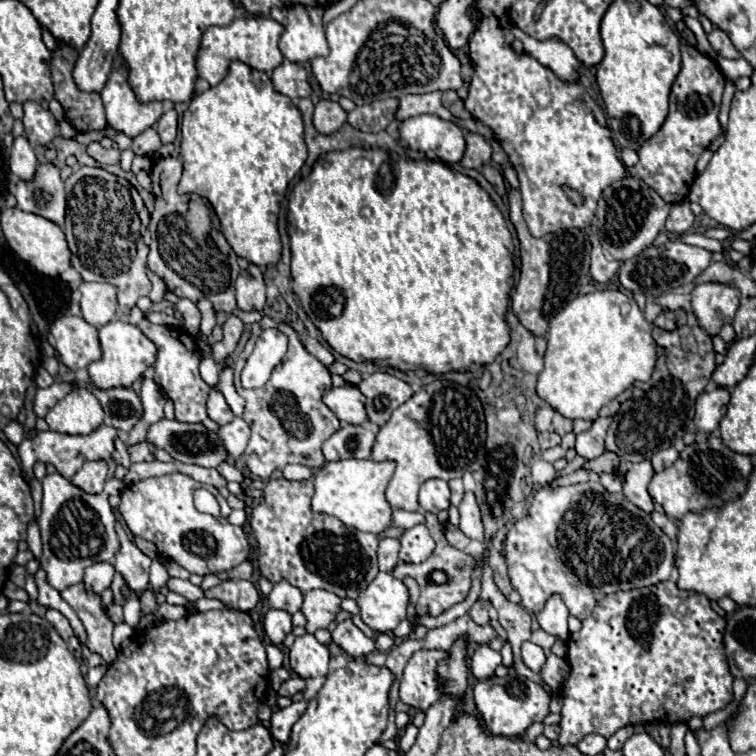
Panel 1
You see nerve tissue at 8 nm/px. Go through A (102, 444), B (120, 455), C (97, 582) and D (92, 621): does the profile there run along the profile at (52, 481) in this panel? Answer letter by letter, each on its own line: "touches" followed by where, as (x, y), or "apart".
A: touches (62, 476)
B: apart
C: touches (94, 563)
D: touches (71, 585)

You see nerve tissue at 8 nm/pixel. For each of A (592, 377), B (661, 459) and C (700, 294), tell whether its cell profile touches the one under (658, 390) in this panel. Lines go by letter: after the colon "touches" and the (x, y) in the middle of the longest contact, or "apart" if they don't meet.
A: touches (656, 359)
B: touches (660, 448)
C: touches (702, 328)

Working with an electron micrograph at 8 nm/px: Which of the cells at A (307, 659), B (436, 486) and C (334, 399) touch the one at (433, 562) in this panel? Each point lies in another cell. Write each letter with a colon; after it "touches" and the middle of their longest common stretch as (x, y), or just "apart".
A: apart
B: touches (431, 512)
C: apart

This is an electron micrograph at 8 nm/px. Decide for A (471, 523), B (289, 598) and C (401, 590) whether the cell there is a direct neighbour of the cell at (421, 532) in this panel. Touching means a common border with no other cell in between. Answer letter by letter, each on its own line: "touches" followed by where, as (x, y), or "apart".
A: apart
B: apart
C: apart

